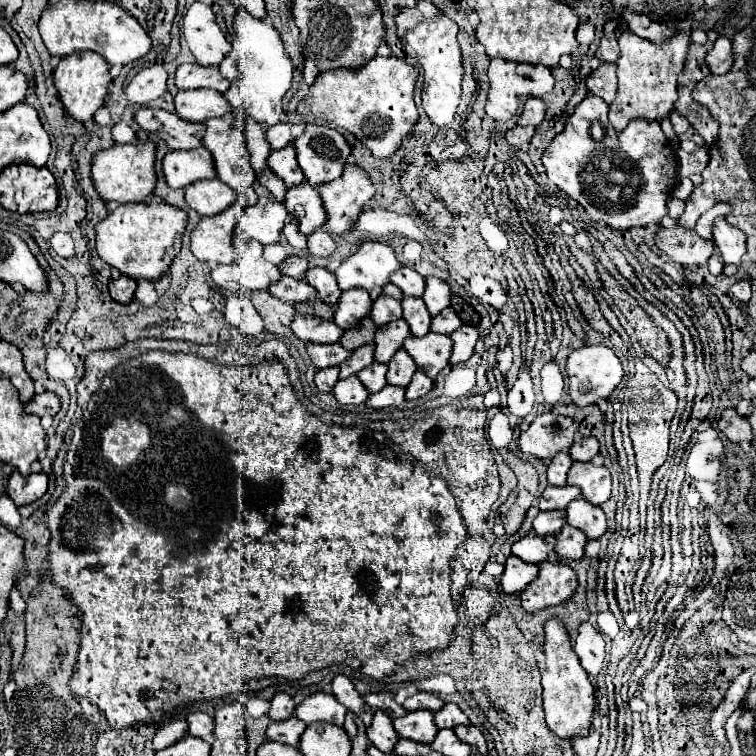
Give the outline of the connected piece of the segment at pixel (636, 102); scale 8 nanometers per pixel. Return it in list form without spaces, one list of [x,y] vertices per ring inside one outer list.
[[[631,30],[619,34],[621,56],[617,60],[619,90],[615,102],[609,106],[609,122],[615,130],[623,130],[631,120],[643,118],[649,122],[661,122],[675,110],[677,100],[677,78],[685,64],[689,48],[689,32],[679,30],[675,38],[665,46],[655,46],[645,38],[639,38]]]

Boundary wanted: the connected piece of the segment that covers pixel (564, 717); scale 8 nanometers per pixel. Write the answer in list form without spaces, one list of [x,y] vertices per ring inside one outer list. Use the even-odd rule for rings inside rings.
[[[549,618],[543,628],[545,628],[545,640],[543,640],[545,660],[539,662],[539,672],[543,684],[543,708],[545,708],[547,726],[551,728],[551,732],[555,732],[561,738],[587,736],[595,706],[593,684],[589,682],[587,672],[579,664],[579,658],[569,644],[569,634],[563,622],[559,618]]]

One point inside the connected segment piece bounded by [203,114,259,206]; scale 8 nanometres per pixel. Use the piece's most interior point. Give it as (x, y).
(226, 143)

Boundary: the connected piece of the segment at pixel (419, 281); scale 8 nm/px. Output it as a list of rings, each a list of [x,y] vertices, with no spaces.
[[[401,266],[397,272],[393,272],[391,282],[401,288],[403,296],[419,298],[425,290],[425,278],[419,272],[415,272],[413,268],[407,268],[407,266]]]

